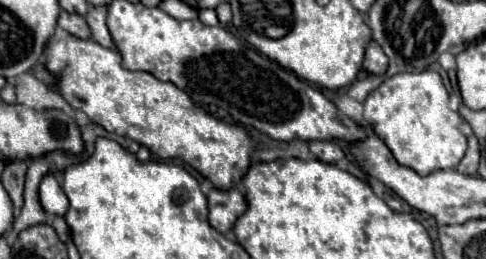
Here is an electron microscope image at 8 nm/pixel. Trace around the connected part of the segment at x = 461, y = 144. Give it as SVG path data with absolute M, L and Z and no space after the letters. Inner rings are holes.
M397 73L385 79L363 103L363 119L375 135L379 135L391 149L395 159L427 175L435 169L455 169L467 151L467 135L459 131L463 117L449 109L449 93L439 73Z

